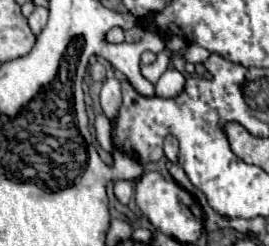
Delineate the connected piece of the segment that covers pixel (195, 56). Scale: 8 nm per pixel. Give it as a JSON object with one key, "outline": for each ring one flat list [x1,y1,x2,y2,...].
{"outline":[[191,43,189,49,187,49,187,53,183,53,183,57,185,57,187,61,191,61,191,63,203,63,209,55,211,55,211,53,209,53,207,49,203,49,203,47,195,45,195,43]]}

